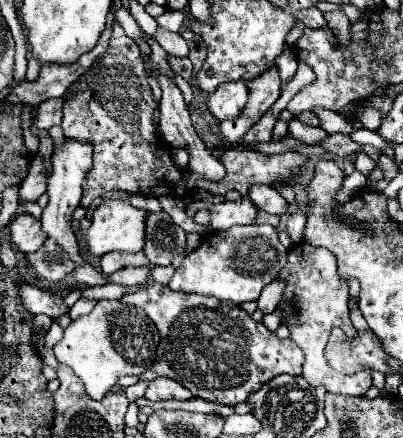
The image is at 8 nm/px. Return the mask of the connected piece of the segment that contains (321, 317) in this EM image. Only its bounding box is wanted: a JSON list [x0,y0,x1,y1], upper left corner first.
[279,243,371,395]

